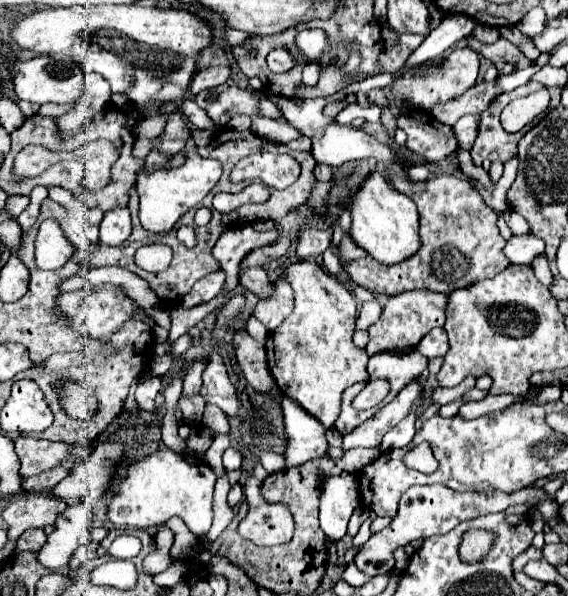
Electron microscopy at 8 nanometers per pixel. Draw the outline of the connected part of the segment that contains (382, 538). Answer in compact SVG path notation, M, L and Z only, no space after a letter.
M440 484L412 486L408 492L404 492L404 496L400 500L398 516L394 518L394 522L388 528L370 536L370 540L356 554L354 564L358 566L358 570L362 570L368 576L386 574L394 566L392 552L398 546L406 546L410 540L416 540L420 536L428 538L428 536L436 536L436 534L448 534L452 528L456 528L464 520L472 520L476 516L484 516L490 512L504 512L508 506L514 506L514 504L528 504L530 508L536 508L536 504L540 504L546 498L550 498L550 496L542 488L520 488L508 496L484 496L484 492L460 494L460 492L454 492Z

